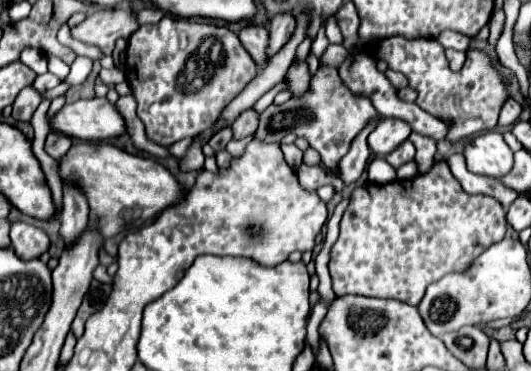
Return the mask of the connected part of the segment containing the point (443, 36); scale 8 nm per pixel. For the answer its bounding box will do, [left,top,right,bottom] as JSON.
[437,30,471,52]

